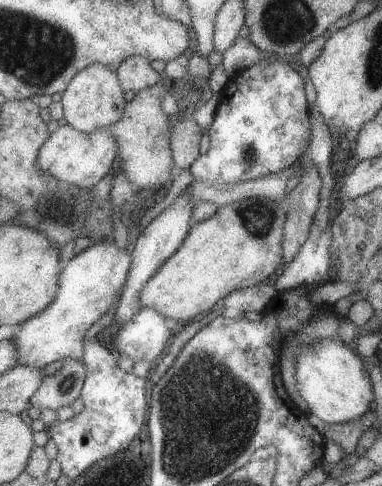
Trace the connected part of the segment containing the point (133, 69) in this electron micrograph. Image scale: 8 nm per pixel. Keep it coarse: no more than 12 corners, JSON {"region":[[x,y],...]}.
{"region":[[127,57],[115,70],[123,91],[160,82],[150,61]]}

